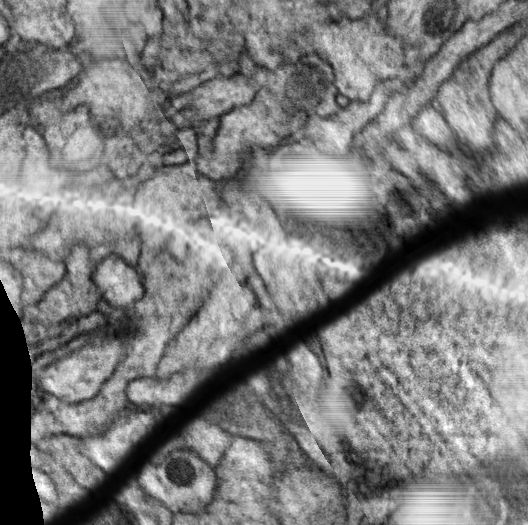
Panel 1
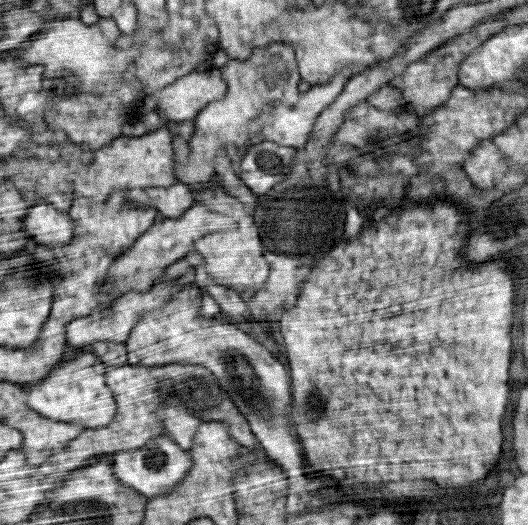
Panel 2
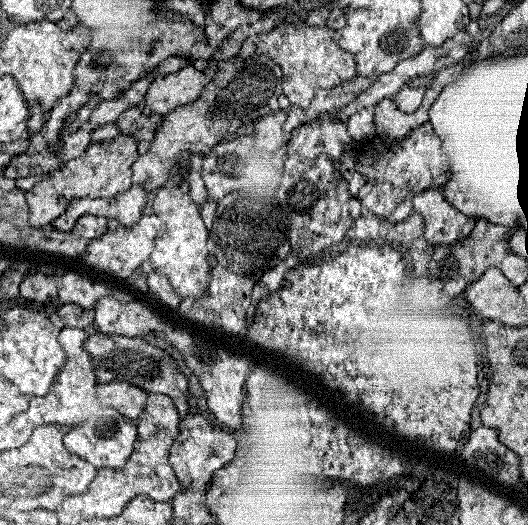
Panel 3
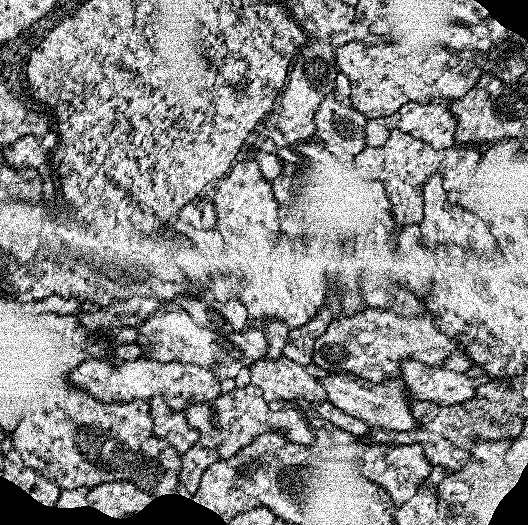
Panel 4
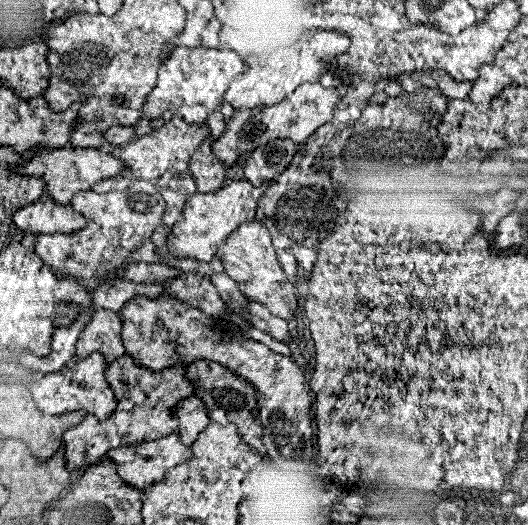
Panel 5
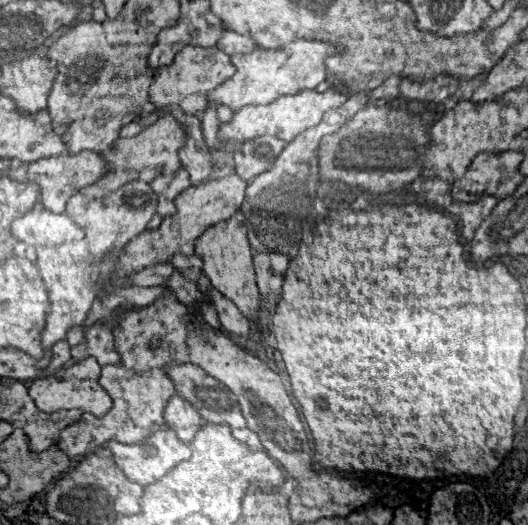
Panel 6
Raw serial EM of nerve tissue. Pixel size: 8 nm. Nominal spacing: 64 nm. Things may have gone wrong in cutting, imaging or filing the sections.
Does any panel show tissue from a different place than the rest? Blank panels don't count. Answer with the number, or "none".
none

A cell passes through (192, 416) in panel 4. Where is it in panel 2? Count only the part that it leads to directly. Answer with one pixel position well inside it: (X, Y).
(182, 101)

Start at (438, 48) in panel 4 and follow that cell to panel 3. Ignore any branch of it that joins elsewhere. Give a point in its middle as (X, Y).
(148, 472)

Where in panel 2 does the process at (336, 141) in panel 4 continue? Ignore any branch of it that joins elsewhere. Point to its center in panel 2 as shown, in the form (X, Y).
(192, 388)

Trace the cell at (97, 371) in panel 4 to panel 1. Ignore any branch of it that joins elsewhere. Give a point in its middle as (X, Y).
(288, 95)

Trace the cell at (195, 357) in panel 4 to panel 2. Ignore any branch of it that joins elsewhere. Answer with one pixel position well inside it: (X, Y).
(289, 127)

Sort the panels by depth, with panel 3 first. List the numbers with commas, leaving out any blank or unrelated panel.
3, 1, 2, 6, 5, 4

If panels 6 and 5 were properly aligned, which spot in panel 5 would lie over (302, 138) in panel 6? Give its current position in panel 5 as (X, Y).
(314, 137)

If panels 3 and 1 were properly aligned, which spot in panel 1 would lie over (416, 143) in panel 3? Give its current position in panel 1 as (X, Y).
(505, 152)

